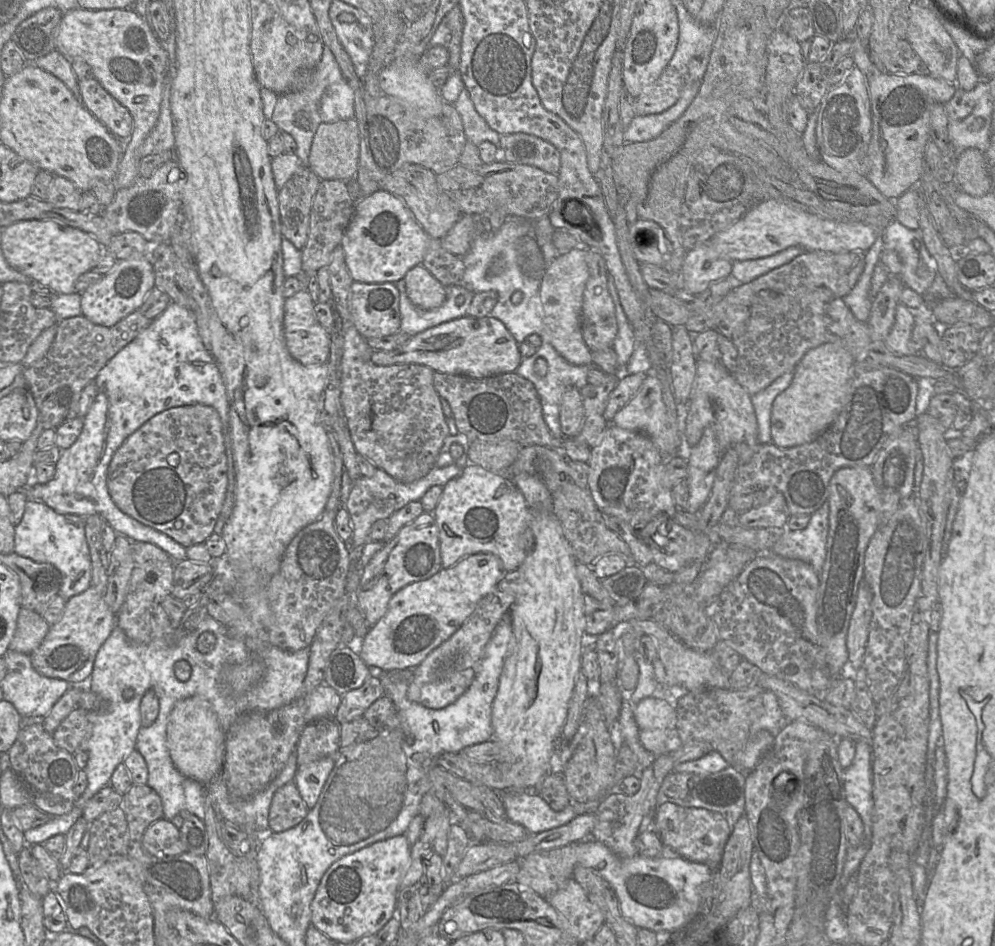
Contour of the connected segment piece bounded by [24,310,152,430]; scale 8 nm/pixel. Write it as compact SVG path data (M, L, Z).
M137 310L111 327L92 323L84 316L58 320L57 332L47 354L24 370L25 380L38 409L44 429L56 429L75 415L83 389L94 383L98 373L121 349L144 331L152 320Z

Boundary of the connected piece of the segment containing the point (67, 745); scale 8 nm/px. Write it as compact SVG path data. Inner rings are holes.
M76 708L59 724L52 733L59 748L73 754L77 750L86 751L86 742L92 734L92 724L87 719L87 711Z

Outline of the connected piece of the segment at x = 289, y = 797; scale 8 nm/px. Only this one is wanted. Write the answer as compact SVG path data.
M294 781L280 787L274 794L269 810L269 828L283 832L299 824L309 808L302 799Z

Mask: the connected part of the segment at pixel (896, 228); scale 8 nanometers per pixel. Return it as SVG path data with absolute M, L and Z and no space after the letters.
M895 220L882 233L885 247L894 250L903 264L900 275L903 284L924 295L938 275L938 266L921 232Z

